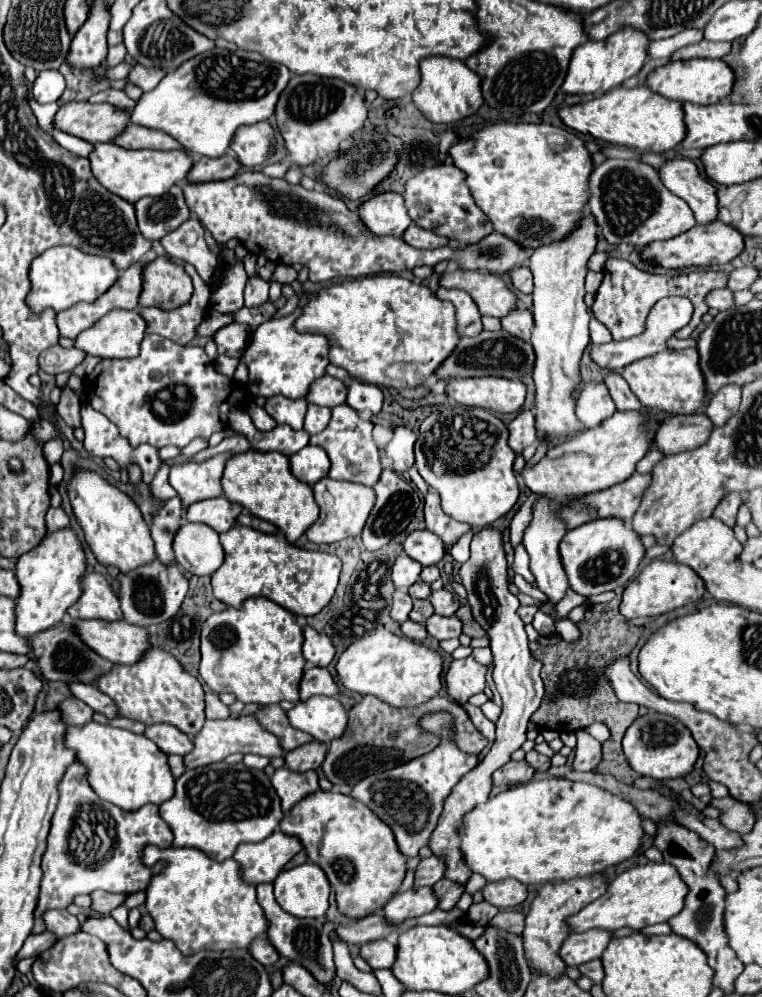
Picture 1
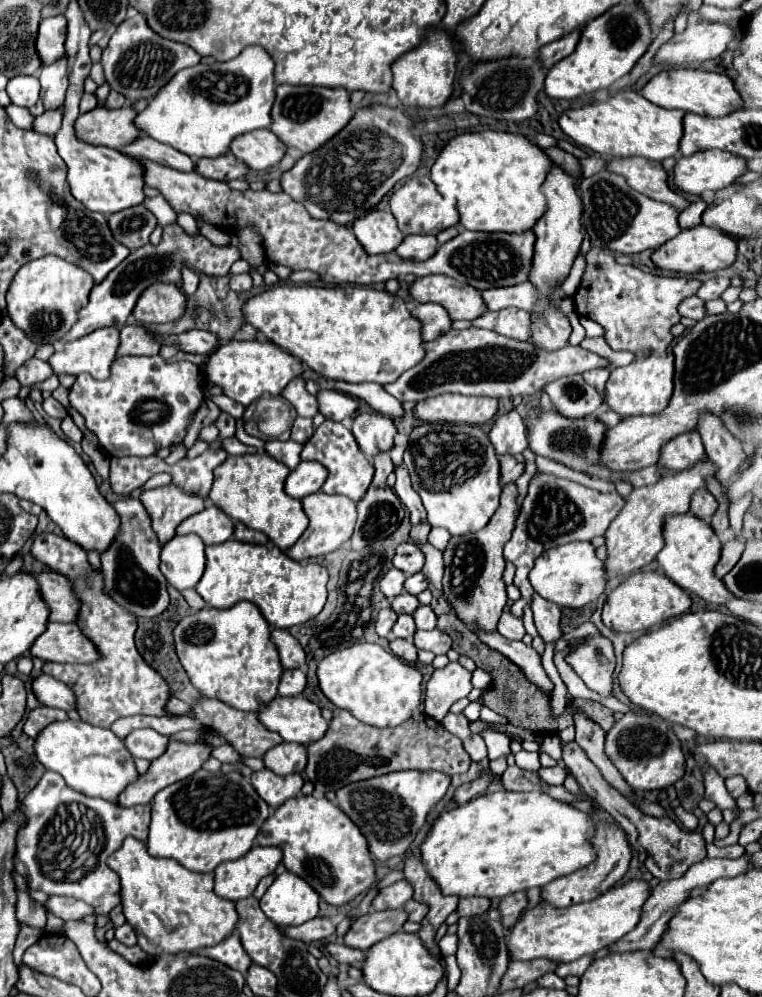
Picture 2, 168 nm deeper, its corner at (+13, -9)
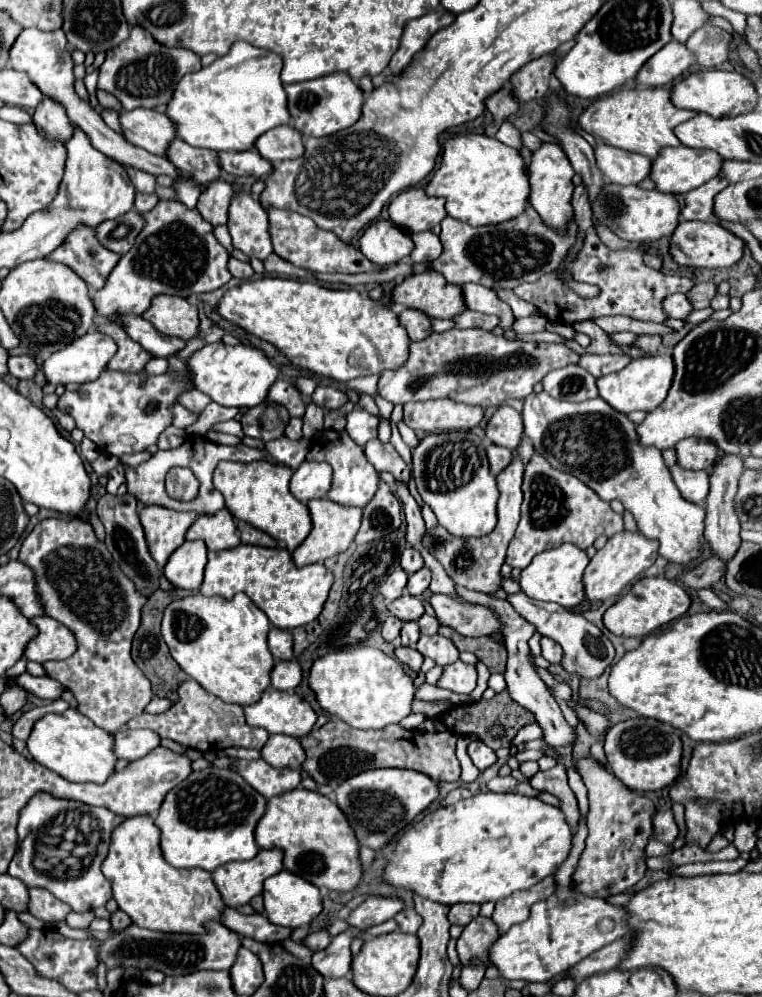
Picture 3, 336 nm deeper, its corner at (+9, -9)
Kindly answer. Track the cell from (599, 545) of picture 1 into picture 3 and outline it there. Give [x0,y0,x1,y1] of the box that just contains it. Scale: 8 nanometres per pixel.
[519,543,589,609]

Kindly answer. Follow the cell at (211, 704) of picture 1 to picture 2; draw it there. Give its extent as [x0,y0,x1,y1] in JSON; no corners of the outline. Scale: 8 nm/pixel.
[167,697,191,715]

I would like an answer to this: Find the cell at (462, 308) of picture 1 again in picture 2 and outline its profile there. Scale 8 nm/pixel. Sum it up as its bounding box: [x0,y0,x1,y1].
[411,303,451,341]

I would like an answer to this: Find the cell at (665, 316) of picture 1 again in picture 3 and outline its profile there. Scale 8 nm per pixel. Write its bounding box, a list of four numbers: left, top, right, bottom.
[377,329,579,409]

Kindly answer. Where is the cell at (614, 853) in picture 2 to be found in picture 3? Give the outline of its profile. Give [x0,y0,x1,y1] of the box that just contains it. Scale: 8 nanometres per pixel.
[573,757,657,897]

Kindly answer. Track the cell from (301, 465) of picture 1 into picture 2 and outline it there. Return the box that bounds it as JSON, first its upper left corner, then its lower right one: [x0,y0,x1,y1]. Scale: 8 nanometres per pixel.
[285,461,327,499]

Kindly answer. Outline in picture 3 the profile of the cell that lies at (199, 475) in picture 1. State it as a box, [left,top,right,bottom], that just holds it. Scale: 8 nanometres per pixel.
[141,507,197,567]

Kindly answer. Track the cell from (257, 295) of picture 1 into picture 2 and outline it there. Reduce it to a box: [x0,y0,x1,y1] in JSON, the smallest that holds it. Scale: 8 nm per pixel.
[231,273,251,293]

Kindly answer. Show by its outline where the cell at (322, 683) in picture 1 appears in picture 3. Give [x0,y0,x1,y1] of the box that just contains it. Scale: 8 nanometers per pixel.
[271,661,301,691]

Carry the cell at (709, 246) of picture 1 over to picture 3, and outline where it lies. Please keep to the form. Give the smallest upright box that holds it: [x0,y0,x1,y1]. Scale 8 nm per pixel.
[669,221,743,269]

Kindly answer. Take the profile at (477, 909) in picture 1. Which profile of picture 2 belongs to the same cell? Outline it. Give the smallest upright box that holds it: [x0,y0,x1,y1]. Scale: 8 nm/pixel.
[439,933,457,957]

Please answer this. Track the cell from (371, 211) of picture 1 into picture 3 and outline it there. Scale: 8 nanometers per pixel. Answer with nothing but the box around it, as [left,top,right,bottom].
[359,221,413,267]

